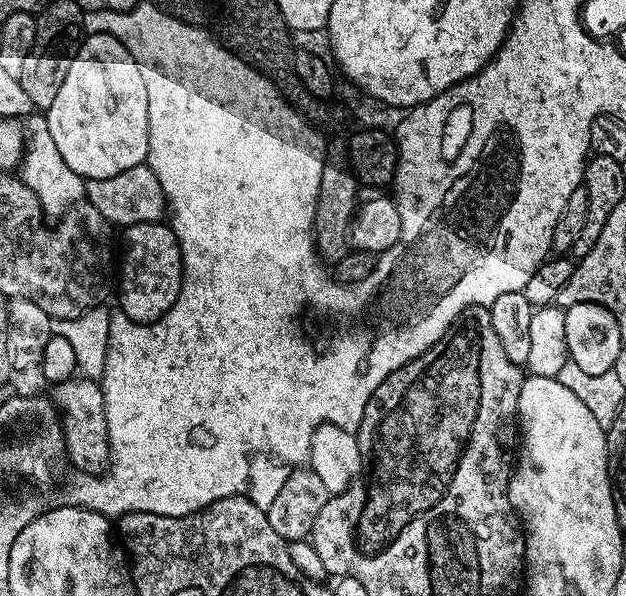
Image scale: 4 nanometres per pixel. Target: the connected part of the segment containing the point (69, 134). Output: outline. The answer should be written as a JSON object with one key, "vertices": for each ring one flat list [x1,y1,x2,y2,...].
{"vertices":[[89,34,76,48,76,54,66,73,66,81,62,81,62,89,58,89,58,97,54,97,54,105,46,109,48,120,48,137,51,146,70,165,73,176,81,180,101,179,102,177,114,177,114,173,122,173,126,169,134,169,148,158,148,98,146,97,146,85,142,82,142,72,138,70,138,65,128,56,128,50,112,35]]}

